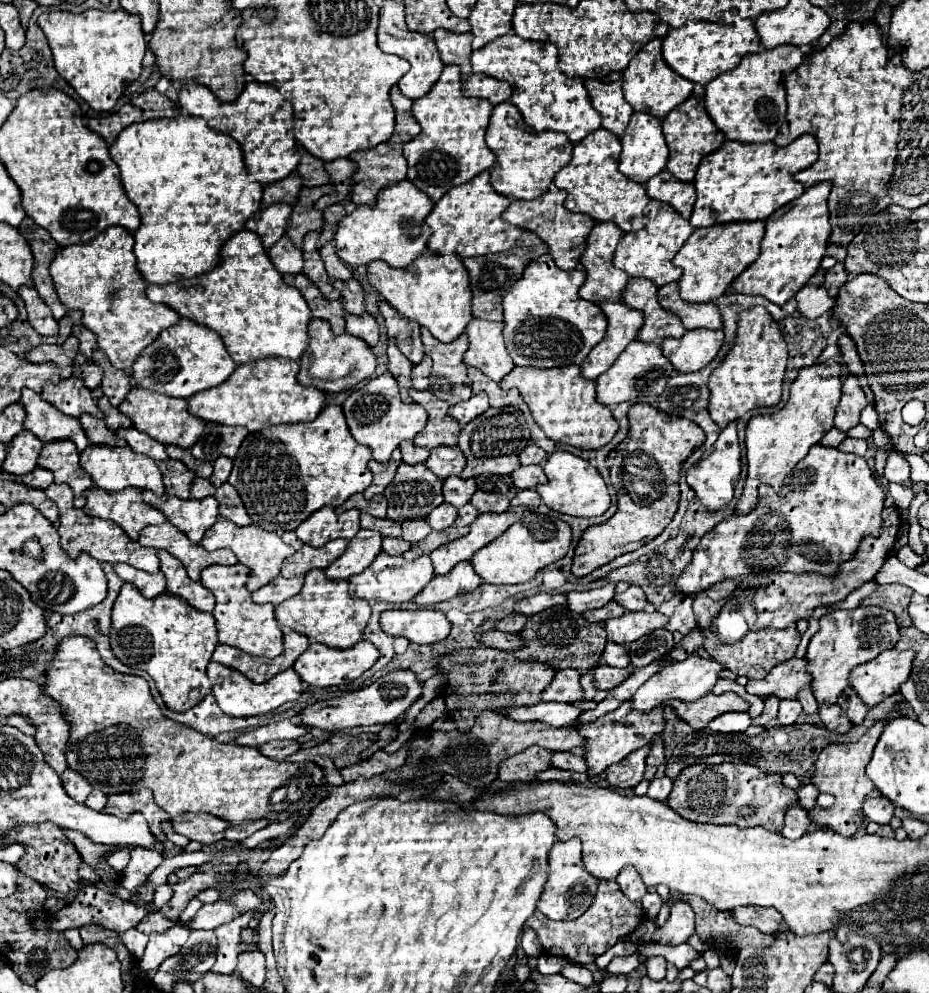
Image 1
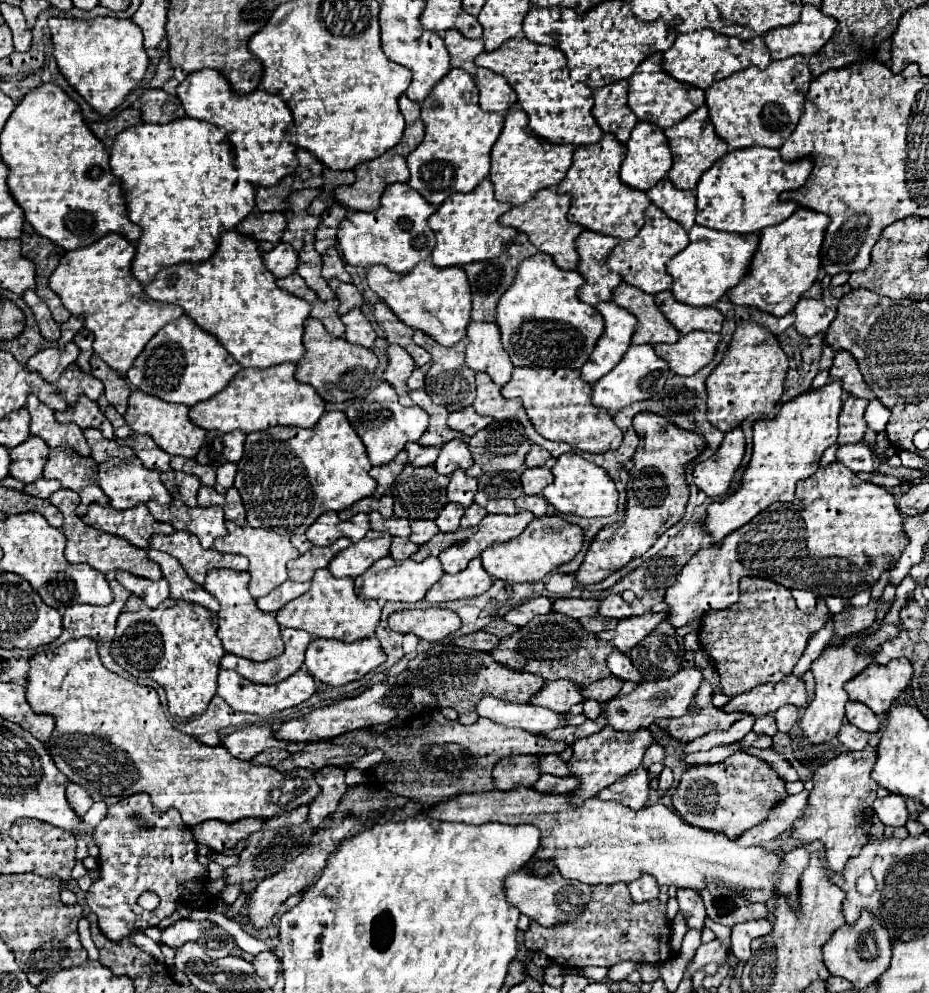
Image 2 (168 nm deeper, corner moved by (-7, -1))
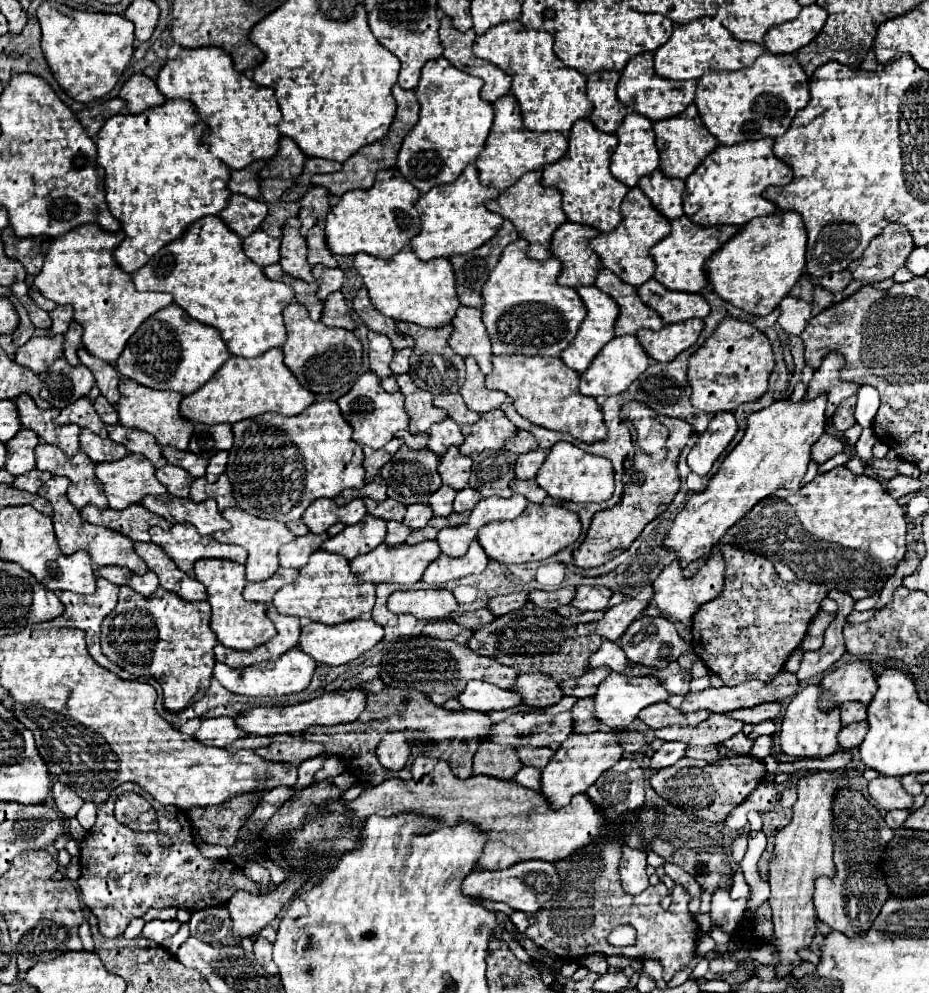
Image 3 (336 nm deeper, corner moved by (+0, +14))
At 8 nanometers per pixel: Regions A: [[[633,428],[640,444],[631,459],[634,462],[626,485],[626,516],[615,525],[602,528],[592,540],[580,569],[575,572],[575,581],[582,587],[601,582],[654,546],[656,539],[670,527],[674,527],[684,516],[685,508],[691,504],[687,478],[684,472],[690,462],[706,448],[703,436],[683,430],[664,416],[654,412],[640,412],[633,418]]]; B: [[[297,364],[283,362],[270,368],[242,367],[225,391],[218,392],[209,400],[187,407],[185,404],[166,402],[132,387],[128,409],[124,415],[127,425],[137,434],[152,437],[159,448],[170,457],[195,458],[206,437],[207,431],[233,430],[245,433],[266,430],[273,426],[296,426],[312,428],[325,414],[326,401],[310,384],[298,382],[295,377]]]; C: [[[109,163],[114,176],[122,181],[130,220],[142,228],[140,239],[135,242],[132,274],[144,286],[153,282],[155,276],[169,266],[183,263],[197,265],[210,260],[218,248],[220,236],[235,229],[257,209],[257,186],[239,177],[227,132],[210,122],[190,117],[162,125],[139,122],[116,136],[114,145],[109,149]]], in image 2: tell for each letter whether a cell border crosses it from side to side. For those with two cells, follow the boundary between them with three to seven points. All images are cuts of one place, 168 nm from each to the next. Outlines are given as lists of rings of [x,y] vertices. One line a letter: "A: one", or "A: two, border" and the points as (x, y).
A: one
B: two, border (190, 407), (188, 411), (189, 418), (207, 430)
C: one

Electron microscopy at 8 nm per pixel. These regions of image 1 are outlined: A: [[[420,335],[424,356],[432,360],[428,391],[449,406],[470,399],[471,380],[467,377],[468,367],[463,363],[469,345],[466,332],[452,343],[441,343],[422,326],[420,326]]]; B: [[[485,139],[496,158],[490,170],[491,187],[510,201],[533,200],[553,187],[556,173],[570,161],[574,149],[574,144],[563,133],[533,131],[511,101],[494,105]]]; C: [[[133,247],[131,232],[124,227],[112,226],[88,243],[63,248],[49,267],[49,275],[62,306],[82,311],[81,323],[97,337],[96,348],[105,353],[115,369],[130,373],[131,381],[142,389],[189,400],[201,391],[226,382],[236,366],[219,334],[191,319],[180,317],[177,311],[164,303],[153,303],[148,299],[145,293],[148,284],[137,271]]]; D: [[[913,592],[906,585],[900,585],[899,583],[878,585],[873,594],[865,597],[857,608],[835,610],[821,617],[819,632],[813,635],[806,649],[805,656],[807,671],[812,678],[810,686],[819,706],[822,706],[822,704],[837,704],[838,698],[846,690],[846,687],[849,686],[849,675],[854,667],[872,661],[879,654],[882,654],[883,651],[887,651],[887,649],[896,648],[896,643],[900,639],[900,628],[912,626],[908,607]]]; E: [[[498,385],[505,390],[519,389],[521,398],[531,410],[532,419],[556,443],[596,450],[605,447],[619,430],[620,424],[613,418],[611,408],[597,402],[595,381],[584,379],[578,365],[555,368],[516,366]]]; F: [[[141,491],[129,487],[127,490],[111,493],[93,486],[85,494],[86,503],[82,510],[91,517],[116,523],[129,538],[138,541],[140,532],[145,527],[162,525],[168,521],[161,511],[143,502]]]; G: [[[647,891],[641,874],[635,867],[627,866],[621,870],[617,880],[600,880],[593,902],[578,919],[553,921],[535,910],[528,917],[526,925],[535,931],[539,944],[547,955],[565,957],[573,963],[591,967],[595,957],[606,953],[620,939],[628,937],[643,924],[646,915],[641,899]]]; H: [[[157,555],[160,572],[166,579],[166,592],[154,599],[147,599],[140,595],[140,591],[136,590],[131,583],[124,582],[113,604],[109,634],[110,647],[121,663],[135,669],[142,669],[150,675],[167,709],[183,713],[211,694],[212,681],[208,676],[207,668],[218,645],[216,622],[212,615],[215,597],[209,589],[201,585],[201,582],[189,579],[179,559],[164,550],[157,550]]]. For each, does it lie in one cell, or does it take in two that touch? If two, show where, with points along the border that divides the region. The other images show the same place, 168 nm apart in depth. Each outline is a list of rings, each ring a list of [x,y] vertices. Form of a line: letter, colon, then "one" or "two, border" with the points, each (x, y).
A: one
B: one
C: two, border (180, 317), (171, 326), (165, 328), (138, 355), (132, 362), (130, 373)
D: two, border (858, 607), (877, 605), (887, 608), (893, 614), (896, 624), (900, 627)
E: one
F: one
G: two, border (617, 880), (616, 882), (620, 890), (627, 897), (631, 900), (640, 901)
H: two, border (166, 592), (183, 598), (199, 610), (211, 613)

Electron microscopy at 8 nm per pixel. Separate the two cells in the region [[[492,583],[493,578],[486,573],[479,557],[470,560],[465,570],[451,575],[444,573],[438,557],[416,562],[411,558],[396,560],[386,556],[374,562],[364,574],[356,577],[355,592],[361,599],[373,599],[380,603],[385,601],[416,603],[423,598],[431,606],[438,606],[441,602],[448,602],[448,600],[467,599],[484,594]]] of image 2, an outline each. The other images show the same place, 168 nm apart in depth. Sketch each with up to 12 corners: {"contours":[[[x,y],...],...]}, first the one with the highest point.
{"contours":[[[386,556],[356,577],[361,599],[416,603],[444,574],[438,557]],[[479,557],[458,574],[444,574],[424,600],[438,606],[448,600],[484,594],[493,578]]]}

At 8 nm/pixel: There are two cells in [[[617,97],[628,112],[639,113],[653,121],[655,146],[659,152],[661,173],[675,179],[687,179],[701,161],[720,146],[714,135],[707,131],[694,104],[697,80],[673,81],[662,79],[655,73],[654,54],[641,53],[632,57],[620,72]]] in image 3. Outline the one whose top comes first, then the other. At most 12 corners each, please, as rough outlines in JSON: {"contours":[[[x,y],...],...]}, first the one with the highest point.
{"contours":[[[653,53],[632,57],[617,84],[628,112],[657,122],[694,104],[697,80],[662,79]],[[695,104],[653,122],[661,173],[687,179],[720,146]]]}

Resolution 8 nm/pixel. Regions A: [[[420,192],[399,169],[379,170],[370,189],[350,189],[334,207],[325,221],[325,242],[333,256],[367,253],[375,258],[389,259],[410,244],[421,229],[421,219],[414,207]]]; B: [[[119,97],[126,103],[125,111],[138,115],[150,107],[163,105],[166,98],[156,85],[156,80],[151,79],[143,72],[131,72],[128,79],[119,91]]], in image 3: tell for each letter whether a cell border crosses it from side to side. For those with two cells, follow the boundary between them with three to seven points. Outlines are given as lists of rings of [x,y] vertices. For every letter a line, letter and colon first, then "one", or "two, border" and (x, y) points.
A: one
B: one

